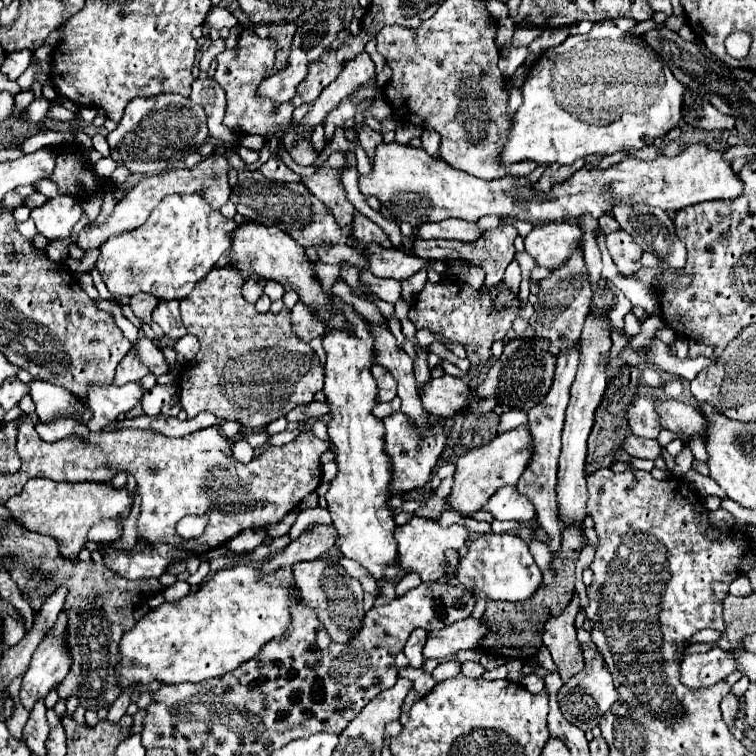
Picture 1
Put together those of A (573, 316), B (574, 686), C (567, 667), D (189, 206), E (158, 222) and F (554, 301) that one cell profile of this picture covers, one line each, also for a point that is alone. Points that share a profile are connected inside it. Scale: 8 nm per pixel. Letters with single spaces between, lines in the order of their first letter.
A F
B
C
D E

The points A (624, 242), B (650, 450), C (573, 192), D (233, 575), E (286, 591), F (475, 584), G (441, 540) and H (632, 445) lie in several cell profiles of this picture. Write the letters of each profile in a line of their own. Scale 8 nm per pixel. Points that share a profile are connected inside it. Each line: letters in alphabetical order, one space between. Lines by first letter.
A
B H
C
D E
F
G

